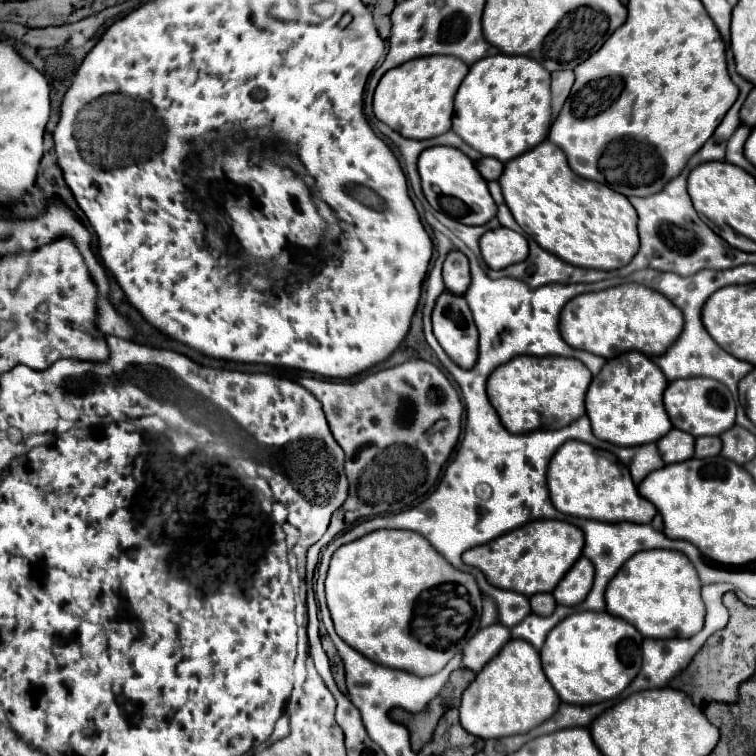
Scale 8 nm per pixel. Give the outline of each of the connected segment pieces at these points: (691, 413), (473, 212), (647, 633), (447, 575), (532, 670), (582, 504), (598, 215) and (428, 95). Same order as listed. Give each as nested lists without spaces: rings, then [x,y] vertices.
[[[685,378],[669,382],[663,394],[665,410],[671,418],[673,428],[685,430],[697,436],[719,436],[735,424],[735,400],[727,386],[713,378]]]
[[[451,146],[425,150],[419,158],[419,174],[423,180],[423,194],[437,212],[443,212],[449,218],[469,226],[487,224],[495,216],[497,206],[487,190],[485,178],[481,178],[475,164],[461,150]]]
[[[645,550],[629,558],[609,582],[605,602],[609,614],[637,626],[645,638],[689,638],[705,622],[699,576],[689,558],[675,550]]]
[[[377,530],[351,544],[343,544],[331,558],[325,594],[341,640],[377,664],[413,672],[417,676],[431,676],[443,670],[479,630],[481,592],[473,574],[455,570],[427,538],[411,530]]]
[[[509,640],[463,692],[461,726],[483,740],[525,734],[549,720],[559,704],[557,692],[543,674],[539,652],[525,640]]]
[[[565,442],[551,458],[547,480],[553,506],[569,516],[601,522],[651,522],[657,514],[655,506],[645,502],[637,492],[627,466],[611,452],[599,450],[587,442]]]
[[[549,140],[509,160],[499,184],[505,204],[525,234],[563,262],[579,268],[617,270],[627,266],[639,250],[637,212],[631,202],[599,182],[577,176],[569,168],[565,152]]]
[[[423,56],[409,60],[381,78],[373,98],[373,112],[389,128],[405,134],[405,138],[427,140],[441,136],[451,130],[453,98],[467,70],[469,66],[455,56]]]

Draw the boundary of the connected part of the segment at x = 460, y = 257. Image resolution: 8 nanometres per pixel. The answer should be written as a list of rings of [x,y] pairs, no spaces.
[[[451,250],[443,262],[443,280],[445,288],[453,294],[465,294],[471,282],[469,274],[469,260],[463,252]]]

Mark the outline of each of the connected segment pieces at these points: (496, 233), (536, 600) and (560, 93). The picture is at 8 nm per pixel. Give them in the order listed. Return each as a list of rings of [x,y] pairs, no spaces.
[[[501,226],[481,236],[481,254],[489,268],[503,270],[505,266],[523,262],[529,254],[529,246],[519,232]]]
[[[535,594],[531,596],[531,608],[533,608],[533,614],[537,616],[549,616],[553,614],[557,602],[551,594]]]
[[[561,70],[561,72],[553,72],[551,74],[553,82],[551,82],[551,94],[553,94],[553,120],[557,118],[561,106],[565,104],[569,92],[571,92],[571,86],[575,82],[575,76],[573,76],[573,70]]]

